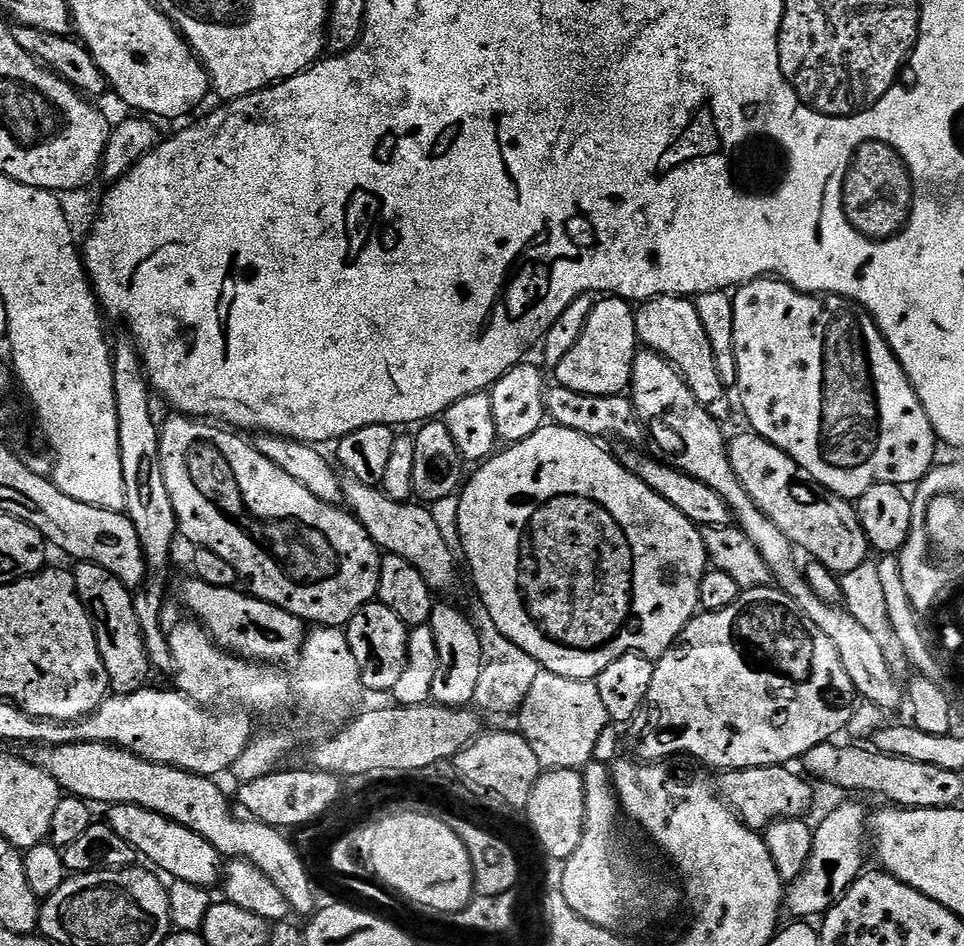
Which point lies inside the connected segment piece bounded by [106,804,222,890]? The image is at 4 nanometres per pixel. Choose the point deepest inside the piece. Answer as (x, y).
(182, 855)

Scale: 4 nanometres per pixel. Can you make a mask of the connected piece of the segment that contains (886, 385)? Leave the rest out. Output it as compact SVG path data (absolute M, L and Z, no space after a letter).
M761 278L759 280L752 280L749 284L742 284L735 289L732 296L732 305L734 306L734 354L736 355L736 383L734 385L735 391L740 391L740 404L744 407L744 416L749 420L751 431L755 432L757 436L761 436L763 440L770 441L774 446L778 446L778 450L782 450L800 469L804 471L807 476L813 476L824 488L833 492L834 495L840 496L843 500L849 502L859 501L862 494L866 494L866 490L870 490L875 484L895 484L897 486L915 485L917 482L924 479L928 472L934 467L932 459L936 456L936 444L938 445L938 437L936 431L932 429L930 418L926 418L926 410L922 406L922 402L918 398L918 394L910 386L910 382L906 378L906 374L902 370L902 366L898 362L898 358L890 350L888 340L882 333L880 327L872 321L872 317L860 307L859 304L853 304L851 300L846 300L842 296L830 296L827 294L813 294L810 292L799 292L797 288L791 288L784 280L777 280L775 278Z

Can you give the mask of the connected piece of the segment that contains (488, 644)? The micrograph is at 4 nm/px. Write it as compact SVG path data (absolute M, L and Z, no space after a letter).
M473 597L468 613L476 632L479 634L479 646L482 648L482 671L478 676L473 703L486 712L494 714L517 713L527 698L528 692L538 676L541 667L521 647L515 646L494 623L490 610L480 597Z

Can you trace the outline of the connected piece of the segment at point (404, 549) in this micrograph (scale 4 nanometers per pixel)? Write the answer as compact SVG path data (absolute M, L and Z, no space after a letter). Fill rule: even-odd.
M351 478L343 481L344 504L360 525L367 530L376 547L389 556L401 556L426 578L433 593L448 592L456 584L456 556L440 529L440 524L416 502L391 500L379 487L363 484Z

